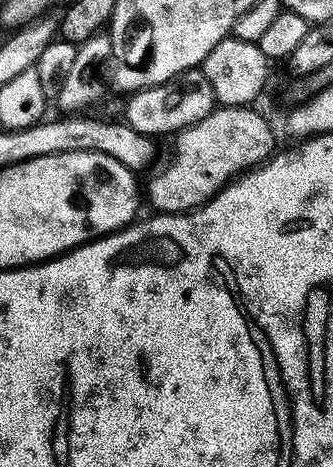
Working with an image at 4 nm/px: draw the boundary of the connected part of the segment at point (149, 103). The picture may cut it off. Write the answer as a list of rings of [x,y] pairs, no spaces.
[[[199,68],[186,70],[176,78],[169,79],[165,84],[136,90],[128,98],[131,99],[123,106],[122,121],[126,122],[128,126],[132,126],[139,134],[152,136],[178,135],[180,130],[185,130],[189,126],[205,120],[205,116],[209,116],[217,106],[213,86],[209,84],[209,80]]]

